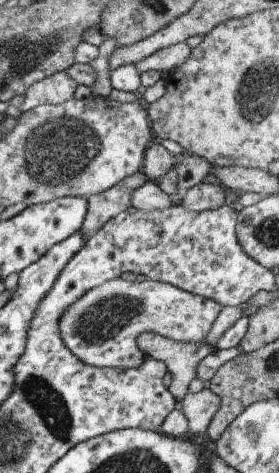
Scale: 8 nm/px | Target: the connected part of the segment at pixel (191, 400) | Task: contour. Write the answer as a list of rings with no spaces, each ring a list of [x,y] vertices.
[[[204,388],[193,394],[187,393],[183,397],[183,400],[179,402],[179,408],[189,420],[189,437],[197,432],[199,434],[206,432],[220,404],[219,396],[213,394],[209,388]]]

